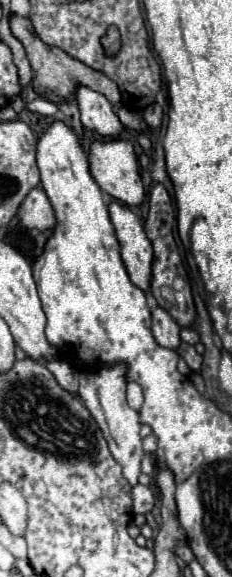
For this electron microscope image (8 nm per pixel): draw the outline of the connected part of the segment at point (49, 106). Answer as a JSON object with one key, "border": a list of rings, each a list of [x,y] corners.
{"border":[[[41,97],[29,101],[27,109],[33,111],[33,113],[39,113],[39,115],[47,115],[47,117],[51,117],[51,115],[57,113],[57,105],[51,103],[51,101],[47,101],[47,99],[41,99]]]}

